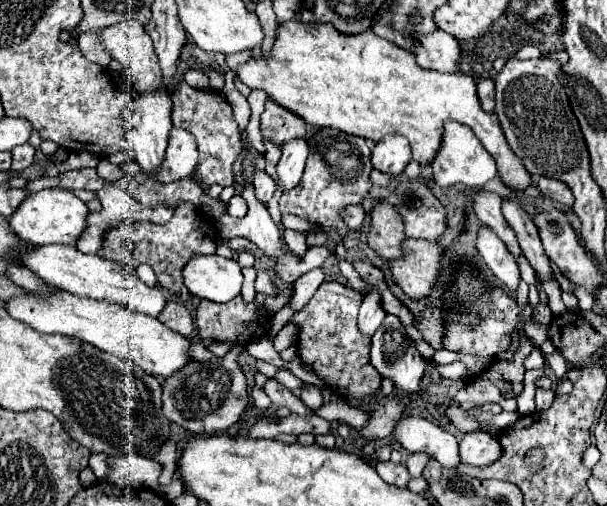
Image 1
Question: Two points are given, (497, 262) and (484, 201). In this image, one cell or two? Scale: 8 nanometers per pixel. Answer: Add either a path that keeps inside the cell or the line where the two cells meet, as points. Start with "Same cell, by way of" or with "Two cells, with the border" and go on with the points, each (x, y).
Two cells, with the border (481, 226), (494, 231), (517, 260)

